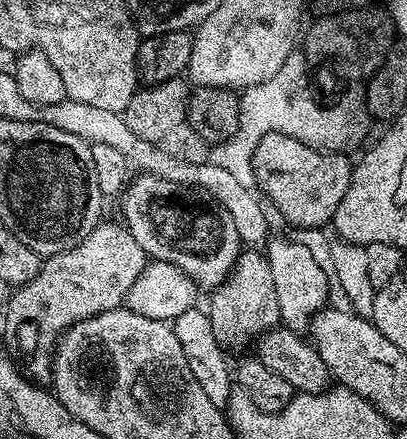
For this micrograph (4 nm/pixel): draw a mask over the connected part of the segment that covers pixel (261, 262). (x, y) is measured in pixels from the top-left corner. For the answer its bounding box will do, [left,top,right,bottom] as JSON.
[208,249,282,349]

